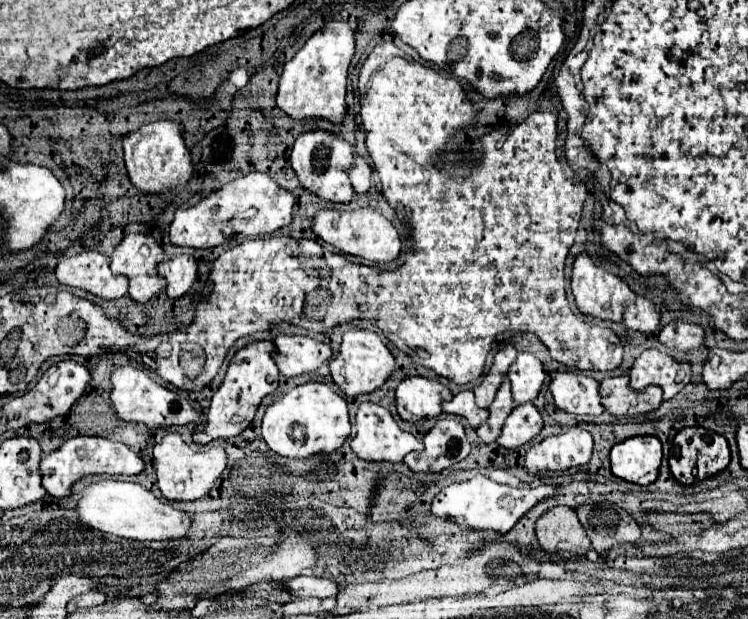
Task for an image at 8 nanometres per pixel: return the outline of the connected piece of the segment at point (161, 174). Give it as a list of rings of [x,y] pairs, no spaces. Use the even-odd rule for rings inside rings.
[[[155,121],[143,125],[137,133],[123,137],[125,165],[131,183],[143,195],[161,195],[161,193],[179,193],[185,189],[187,181],[193,177],[193,161],[183,143],[179,123],[175,121]]]

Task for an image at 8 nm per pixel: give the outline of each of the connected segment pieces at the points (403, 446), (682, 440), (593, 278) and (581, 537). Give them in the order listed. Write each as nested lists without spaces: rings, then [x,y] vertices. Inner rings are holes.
[[[363,403],[357,411],[357,435],[351,439],[351,449],[353,453],[363,459],[363,461],[389,461],[389,463],[401,463],[403,457],[411,451],[423,451],[423,443],[409,435],[407,431],[403,431],[397,421],[393,419],[393,415],[375,403]]]
[[[687,427],[679,431],[677,437],[673,439],[673,447],[669,455],[669,467],[671,467],[675,481],[687,487],[693,485],[697,479],[703,481],[703,479],[719,475],[723,469],[727,469],[729,461],[731,461],[731,451],[729,451],[727,439],[703,427]]]
[[[581,253],[575,259],[573,277],[571,277],[571,289],[573,289],[573,297],[575,297],[575,303],[577,303],[577,309],[583,315],[591,315],[591,317],[605,319],[605,321],[615,321],[615,323],[621,323],[625,307],[635,301],[635,293],[617,275],[607,273],[601,267],[597,267],[593,263],[593,259],[587,257],[585,253]]]
[[[563,505],[551,509],[537,521],[537,541],[543,551],[561,559],[585,559],[591,551],[591,541],[577,513]]]

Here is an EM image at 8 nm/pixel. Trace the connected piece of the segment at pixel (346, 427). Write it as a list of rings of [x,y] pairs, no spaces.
[[[305,383],[293,387],[279,403],[267,407],[263,415],[263,439],[271,451],[289,459],[309,459],[321,453],[335,453],[351,435],[347,401],[325,383]]]

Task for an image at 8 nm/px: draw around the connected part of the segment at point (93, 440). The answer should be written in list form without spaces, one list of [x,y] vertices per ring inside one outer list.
[[[73,437],[67,439],[61,449],[49,453],[41,461],[43,487],[55,499],[69,497],[73,483],[85,475],[139,475],[145,469],[143,459],[135,455],[127,445],[115,443],[105,437]]]

